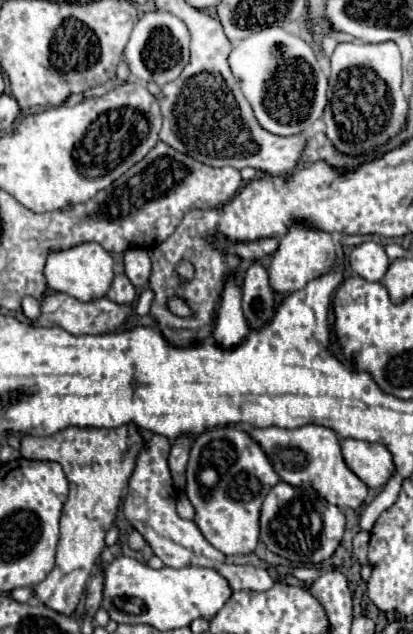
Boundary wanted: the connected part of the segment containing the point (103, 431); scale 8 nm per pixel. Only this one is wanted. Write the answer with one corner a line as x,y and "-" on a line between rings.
122,424
118,428
74,428
74,426
70,426
52,436
44,436
44,438
24,436
22,438
22,446
20,446
22,458
58,462
58,464
62,464
62,468
70,480
70,494
68,494
68,500
64,504
62,518
60,518
62,534
60,534
58,552
56,552
56,566
52,568
52,572
48,574
46,580
42,580
38,586
34,586
34,596
48,608
62,612
66,616
76,612
76,606
82,598
86,582
92,576
94,564
96,564
98,556
102,554
102,550
106,548
104,536
114,524
116,510
118,510
118,504
122,498
122,490
126,488
126,484
132,476
132,470
136,466
136,456
142,448
144,448
144,438
140,436
136,424

